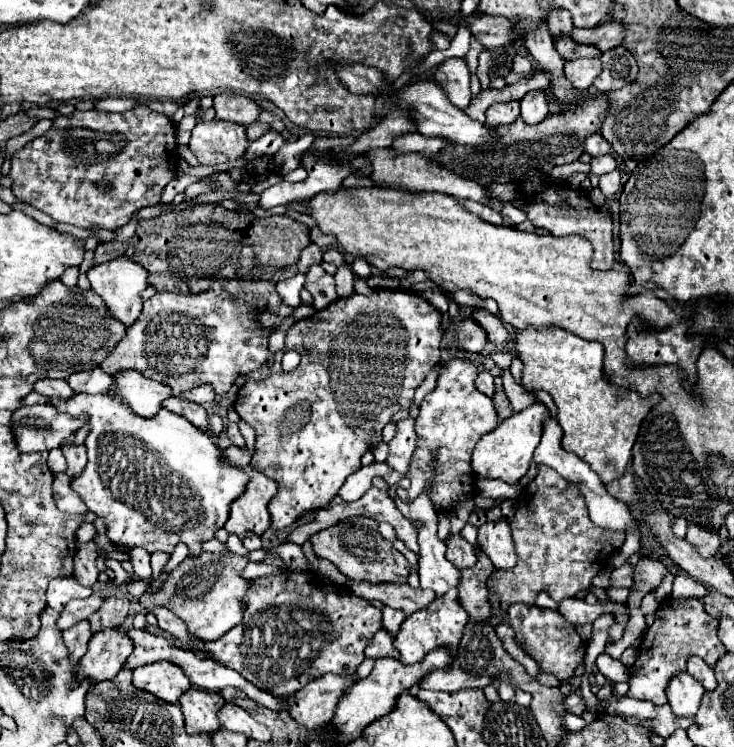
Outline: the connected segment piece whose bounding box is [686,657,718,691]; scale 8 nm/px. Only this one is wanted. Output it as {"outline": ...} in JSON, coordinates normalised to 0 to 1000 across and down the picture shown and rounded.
{"outline":[[[940,880],[937,885],[937,896],[935,896],[951,914],[956,914],[956,920],[962,925],[973,925],[978,920],[978,912],[973,906],[973,898],[954,882],[954,880]]]}

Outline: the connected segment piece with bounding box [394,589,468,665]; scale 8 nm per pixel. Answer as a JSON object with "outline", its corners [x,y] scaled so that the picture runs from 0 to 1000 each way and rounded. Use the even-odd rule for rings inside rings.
{"outline":[[[613,788],[605,799],[589,805],[580,815],[561,821],[559,826],[553,826],[553,831],[545,839],[542,853],[537,855],[537,866],[545,874],[545,885],[550,890],[561,890],[561,888],[572,888],[586,871],[591,869],[610,869],[616,877],[616,885],[624,880],[624,861],[629,855],[632,839],[638,834],[638,821],[632,818],[632,813],[621,805],[624,799],[624,788]]]}

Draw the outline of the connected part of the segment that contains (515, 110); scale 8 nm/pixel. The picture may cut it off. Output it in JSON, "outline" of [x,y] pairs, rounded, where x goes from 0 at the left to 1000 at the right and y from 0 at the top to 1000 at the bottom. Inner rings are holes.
{"outline":[[[695,135],[695,138],[676,138],[662,149],[662,165],[668,170],[676,167],[695,167],[706,159],[708,154],[708,141],[706,135]]]}

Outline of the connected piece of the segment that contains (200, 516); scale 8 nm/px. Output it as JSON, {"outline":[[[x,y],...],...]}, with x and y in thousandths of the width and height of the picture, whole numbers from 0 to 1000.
{"outline":[[[106,526],[106,529],[101,529],[101,531],[93,534],[93,537],[68,537],[68,539],[71,539],[76,548],[87,548],[87,553],[95,553],[95,556],[114,556],[114,553],[123,556],[120,569],[125,572],[125,580],[117,585],[117,598],[120,598],[120,604],[123,604],[123,620],[117,622],[117,631],[114,631],[109,639],[104,639],[101,644],[95,644],[95,652],[109,663],[109,668],[117,673],[120,684],[125,684],[125,687],[131,687],[134,692],[142,695],[142,700],[144,700],[144,719],[147,719],[153,727],[158,727],[161,732],[166,732],[166,735],[193,732],[193,735],[199,735],[202,740],[218,738],[218,740],[234,743],[237,732],[240,732],[243,727],[251,727],[251,730],[256,730],[256,746],[270,746],[270,743],[275,740],[275,727],[283,724],[283,722],[289,722],[292,714],[294,714],[297,708],[305,705],[305,700],[311,697],[311,689],[313,689],[313,676],[332,660],[332,655],[335,655],[335,649],[338,649],[338,644],[341,644],[341,639],[338,639],[327,625],[300,622],[300,620],[302,620],[302,617],[300,617],[302,604],[297,601],[297,596],[292,593],[292,588],[289,588],[283,580],[267,574],[256,561],[251,561],[251,558],[245,558],[245,556],[237,556],[237,553],[232,553],[232,550],[226,550],[226,548],[218,548],[218,553],[215,553],[213,558],[193,561],[193,558],[188,558],[163,531],[150,531],[150,529],[139,529],[139,526],[136,526],[136,529],[114,529],[114,526]]]}

